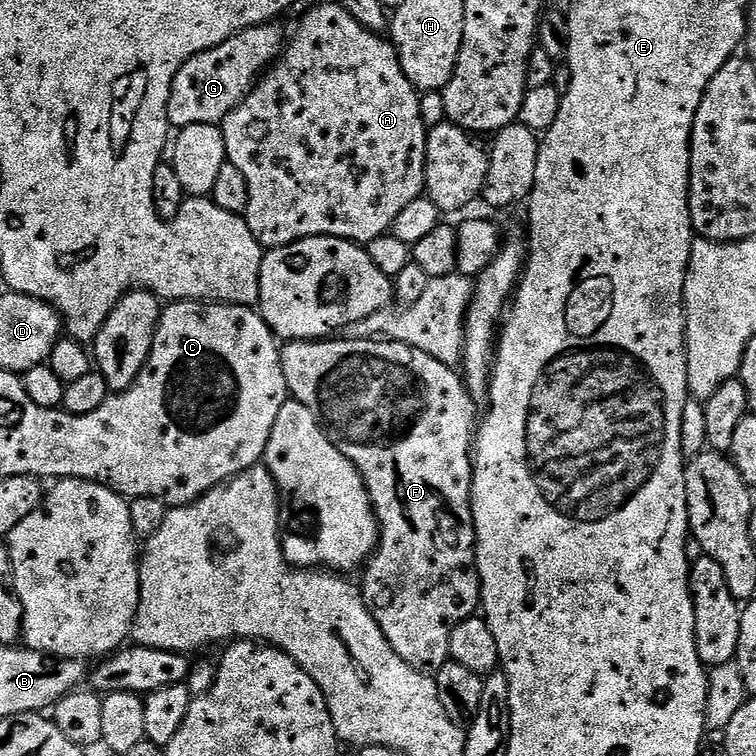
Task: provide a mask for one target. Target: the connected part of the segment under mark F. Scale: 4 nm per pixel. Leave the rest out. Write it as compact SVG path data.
M325 338L323 340L289 340L280 349L280 361L282 362L282 374L286 374L286 386L288 387L288 395L291 399L296 400L302 406L306 406L306 410L310 410L316 419L320 421L320 426L324 433L328 435L328 440L334 445L339 452L346 454L346 458L350 458L350 462L358 470L358 474L362 474L364 485L368 491L368 496L372 500L372 510L376 514L376 522L378 525L378 543L376 551L368 557L364 572L364 584L362 583L362 595L366 606L370 610L370 614L374 618L374 622L378 622L378 626L382 630L382 634L386 634L386 642L390 642L390 646L394 650L394 654L398 654L398 658L402 658L402 662L406 662L410 666L414 666L414 670L435 673L436 669L442 667L448 659L448 651L450 650L450 634L454 630L454 626L458 626L458 622L462 622L466 618L477 615L480 603L480 575L476 569L476 523L472 517L472 470L474 467L474 456L470 451L470 443L472 436L468 434L468 404L470 405L470 397L468 388L464 385L464 379L461 373L457 371L451 364L443 364L436 358L424 354L422 351L412 346L404 345L400 341L387 340L383 338L362 340L362 341L344 341L339 338Z

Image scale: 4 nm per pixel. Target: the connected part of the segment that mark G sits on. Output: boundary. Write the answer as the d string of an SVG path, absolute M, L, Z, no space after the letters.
M269 22L247 28L226 42L185 60L173 78L168 98L169 125L176 130L195 124L219 125L251 92L261 73L279 57L286 43L286 32L278 25Z

